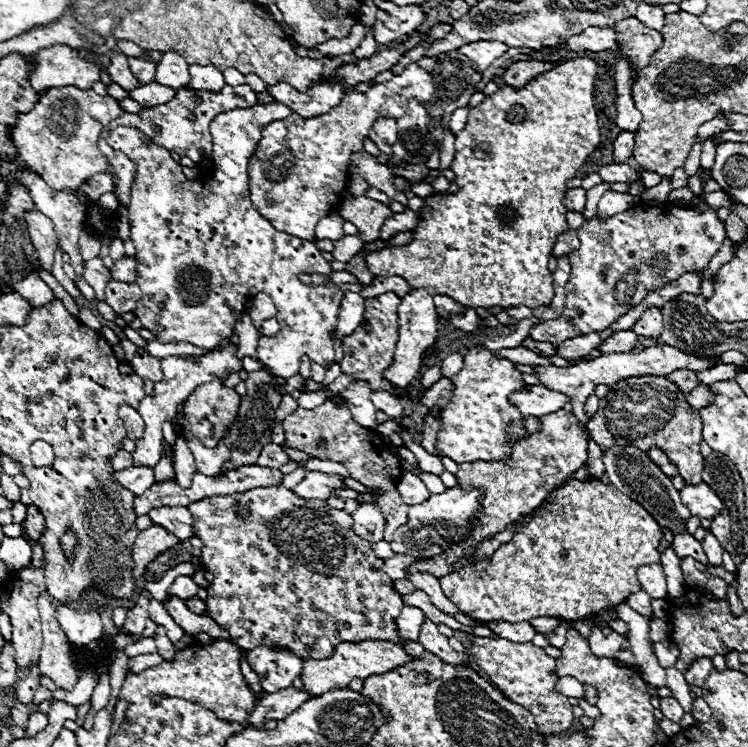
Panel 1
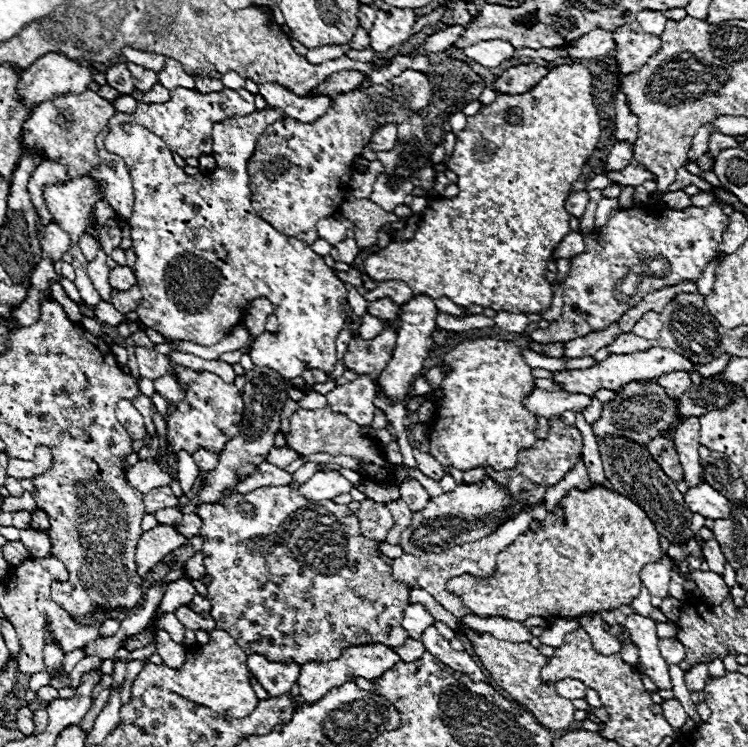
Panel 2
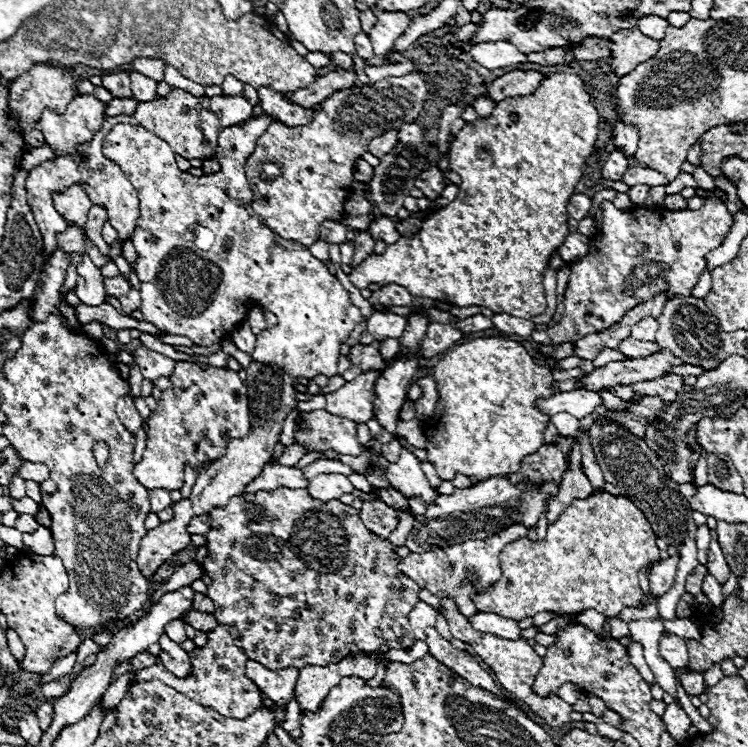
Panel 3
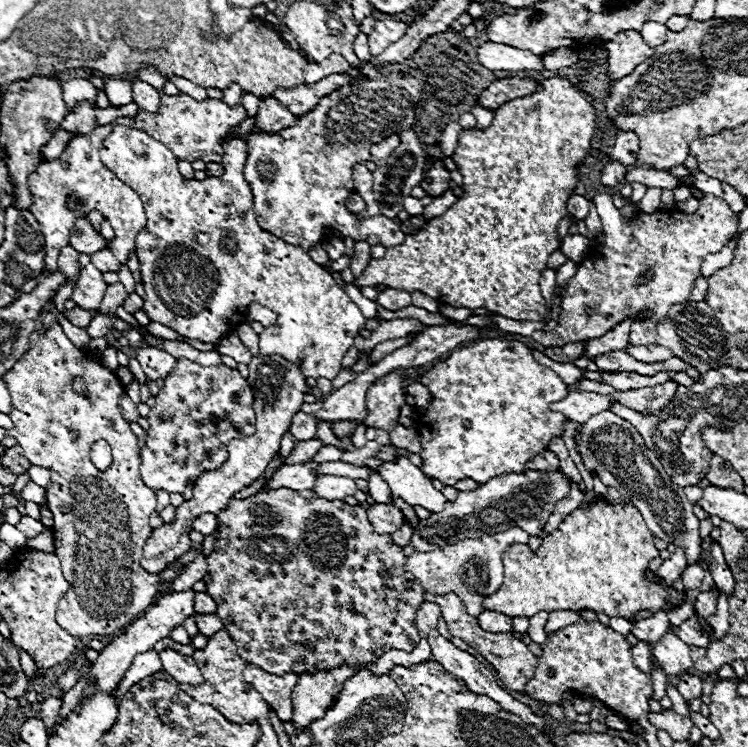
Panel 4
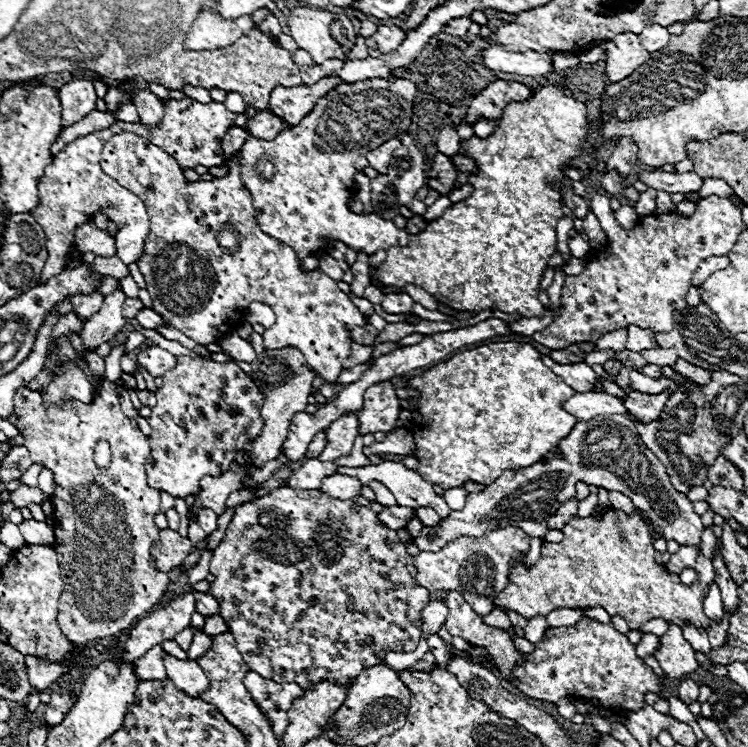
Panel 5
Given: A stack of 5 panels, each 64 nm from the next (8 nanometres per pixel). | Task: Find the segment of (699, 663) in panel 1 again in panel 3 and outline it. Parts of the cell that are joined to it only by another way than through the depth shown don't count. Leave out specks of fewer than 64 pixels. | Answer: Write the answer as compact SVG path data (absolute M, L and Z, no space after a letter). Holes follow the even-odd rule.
M684 672L682 686L690 696L704 694L704 674L702 672Z

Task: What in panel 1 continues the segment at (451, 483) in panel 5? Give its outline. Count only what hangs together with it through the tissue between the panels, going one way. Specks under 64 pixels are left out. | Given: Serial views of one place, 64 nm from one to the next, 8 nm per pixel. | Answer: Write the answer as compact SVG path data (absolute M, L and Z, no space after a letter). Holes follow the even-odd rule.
M476 346L462 348L464 368L452 376L454 396L442 410L442 428L438 432L440 456L452 458L456 464L472 460L502 460L510 454L510 442L528 432L522 428L522 414L516 406L508 404L508 394L524 388L520 370L508 360L496 360L488 350Z

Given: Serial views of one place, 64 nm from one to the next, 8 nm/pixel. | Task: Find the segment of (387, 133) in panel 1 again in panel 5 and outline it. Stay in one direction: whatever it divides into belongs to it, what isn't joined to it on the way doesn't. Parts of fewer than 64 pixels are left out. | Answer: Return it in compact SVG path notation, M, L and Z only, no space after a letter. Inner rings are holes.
M390 138L390 140L386 140L386 144L374 148L374 152L370 152L370 154L366 156L368 162L370 162L370 166L372 166L376 172L386 174L386 172L388 172L388 162L390 162L390 158L392 158L392 152L394 152L398 146L400 146L400 140L398 140L398 138Z

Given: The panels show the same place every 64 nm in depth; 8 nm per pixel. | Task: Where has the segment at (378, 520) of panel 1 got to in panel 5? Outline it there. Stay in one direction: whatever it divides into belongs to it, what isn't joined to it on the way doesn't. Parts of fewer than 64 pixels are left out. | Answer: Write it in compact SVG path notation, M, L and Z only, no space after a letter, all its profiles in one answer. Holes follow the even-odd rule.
M384 506L382 512L378 512L378 520L382 520L382 524L386 524L386 528L394 528L400 530L408 524L410 516L414 514L412 508L406 506Z

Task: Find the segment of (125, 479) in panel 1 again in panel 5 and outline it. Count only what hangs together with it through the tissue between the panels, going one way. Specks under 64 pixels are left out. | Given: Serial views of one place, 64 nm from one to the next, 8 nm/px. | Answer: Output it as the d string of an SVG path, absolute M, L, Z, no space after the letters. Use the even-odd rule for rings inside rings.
M178 356L176 368L166 372L164 384L156 390L156 400L158 404L152 408L152 414L148 418L152 434L148 436L150 460L146 462L146 478L150 488L168 492L178 498L196 494L200 490L202 476L218 476L228 470L230 462L236 458L236 450L250 448L250 440L262 432L262 392L250 380L250 376L236 366L236 362L220 364L214 360L204 362L188 356Z

